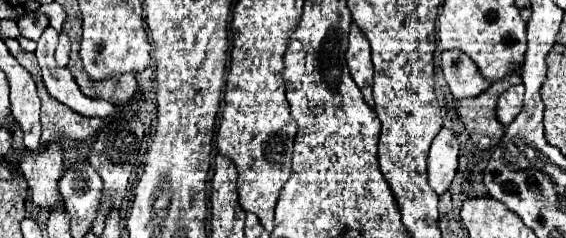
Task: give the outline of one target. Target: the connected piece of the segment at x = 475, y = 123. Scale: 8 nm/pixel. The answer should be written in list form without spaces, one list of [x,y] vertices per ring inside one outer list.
[[[520,72],[510,74],[510,78],[492,84],[488,90],[478,94],[476,98],[458,100],[456,110],[462,118],[466,130],[470,132],[472,142],[480,148],[494,148],[504,136],[504,124],[496,118],[496,100],[509,87],[522,83]]]

